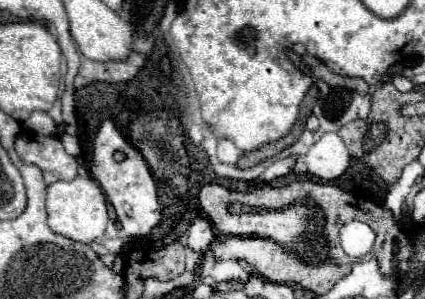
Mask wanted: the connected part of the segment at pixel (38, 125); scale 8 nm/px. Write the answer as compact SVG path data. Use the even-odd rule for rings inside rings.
M33 111L23 125L25 125L25 129L35 131L35 133L55 135L55 121L45 111Z

